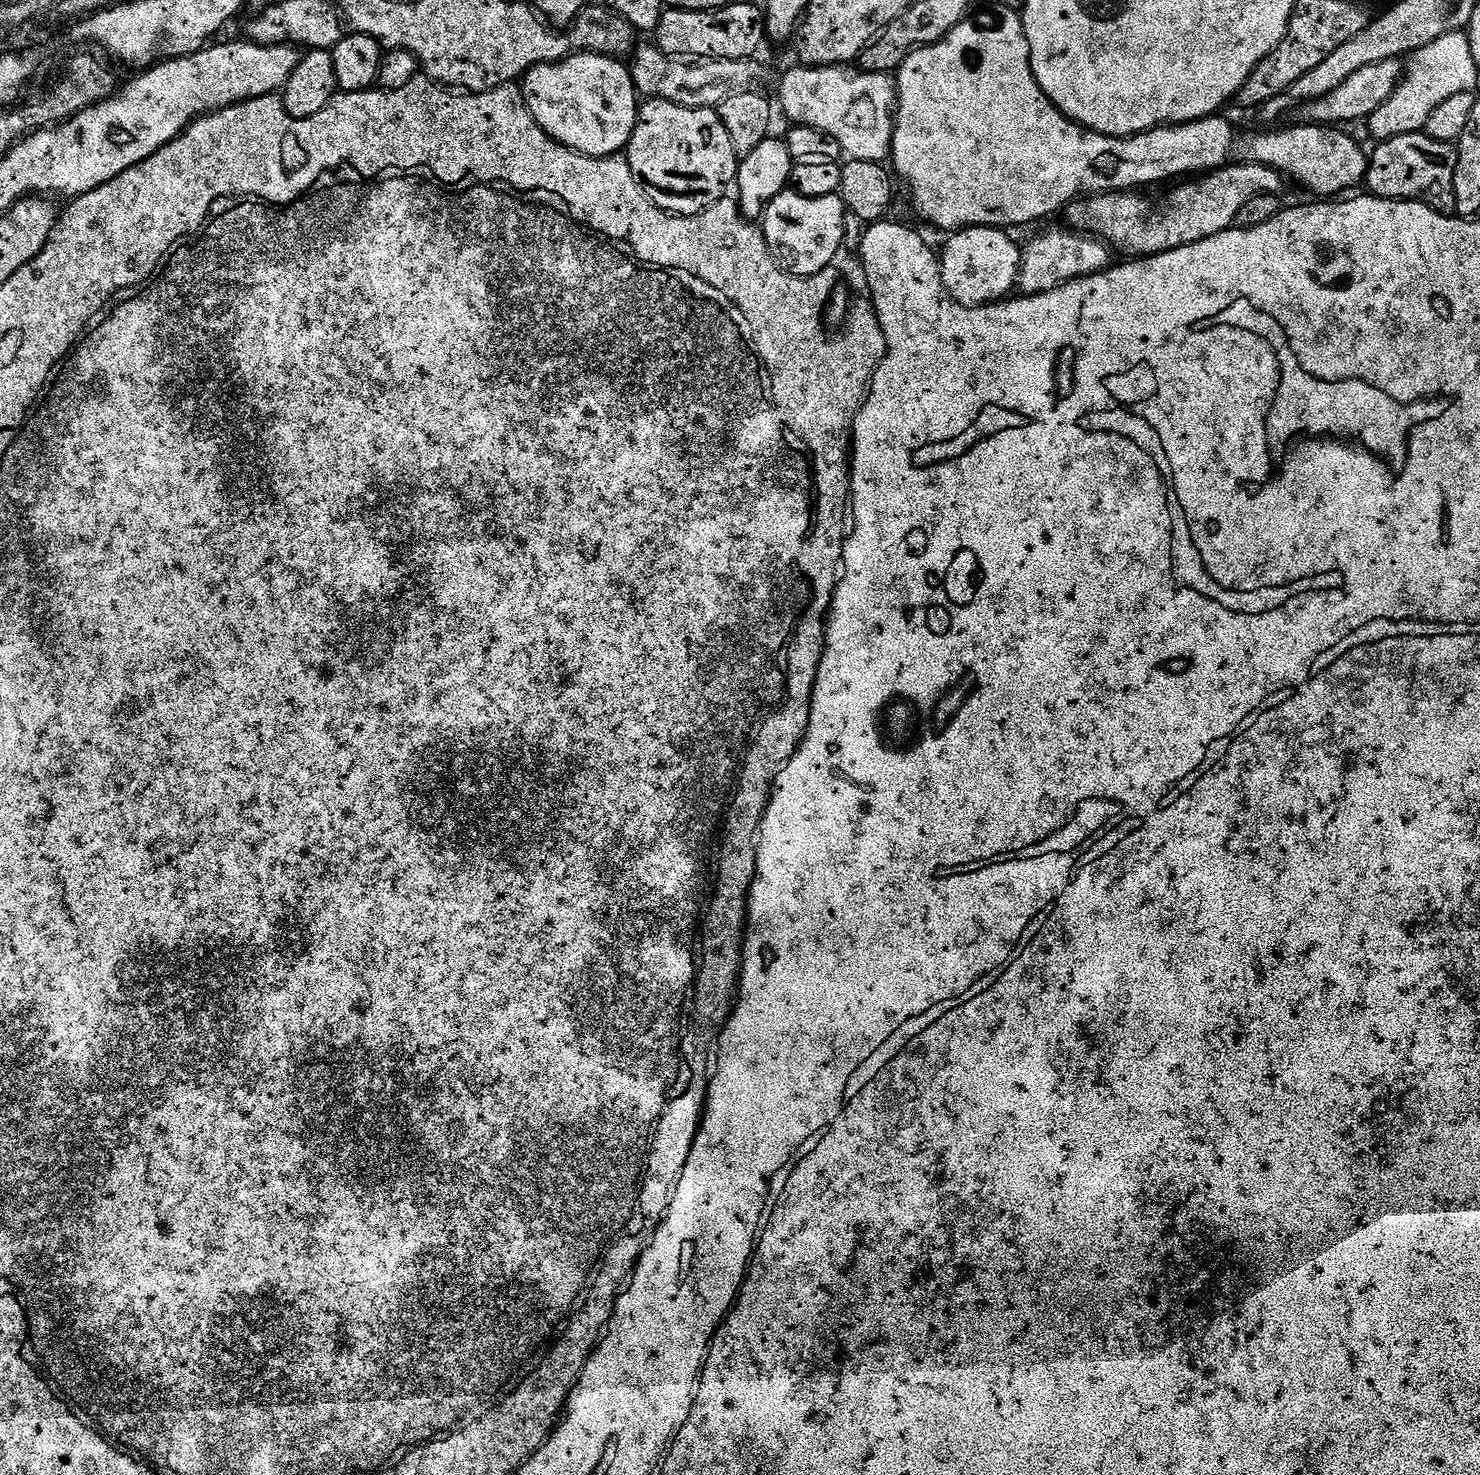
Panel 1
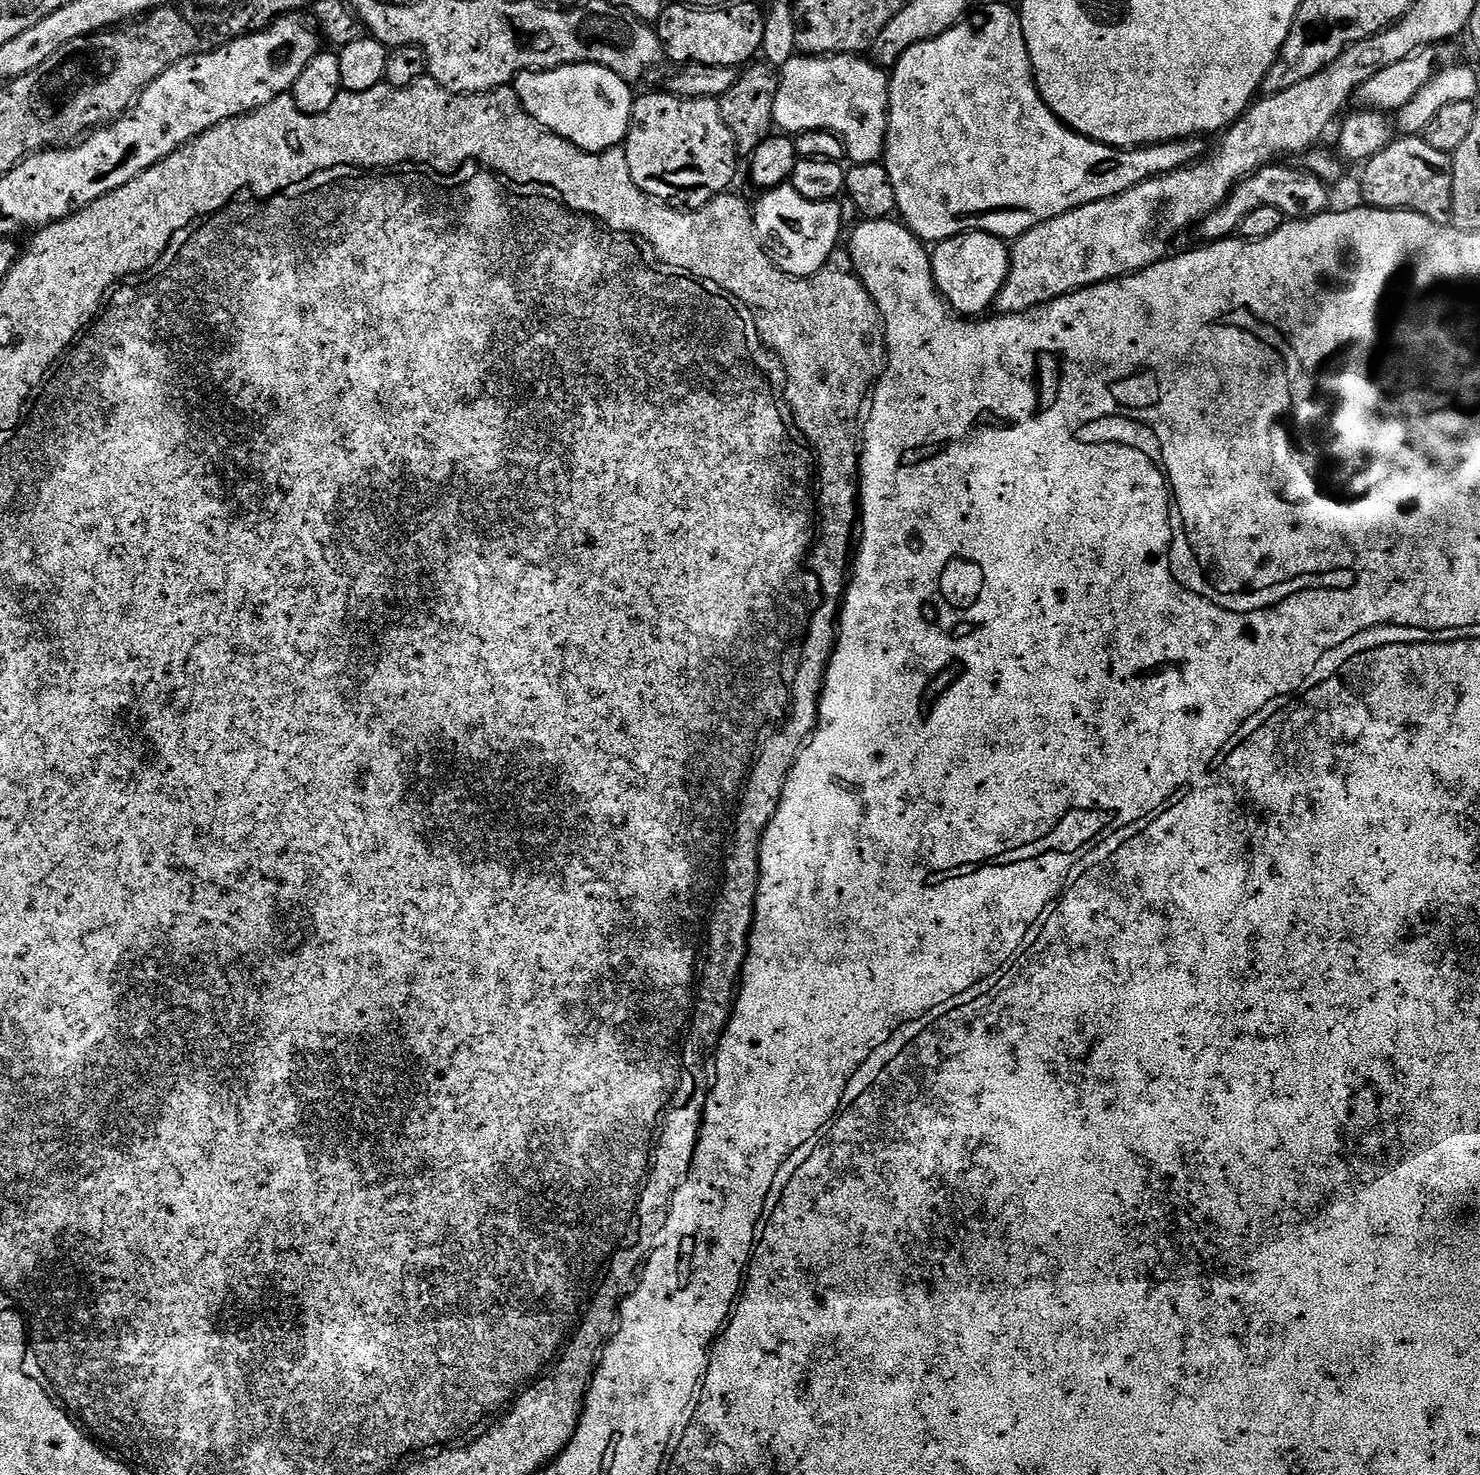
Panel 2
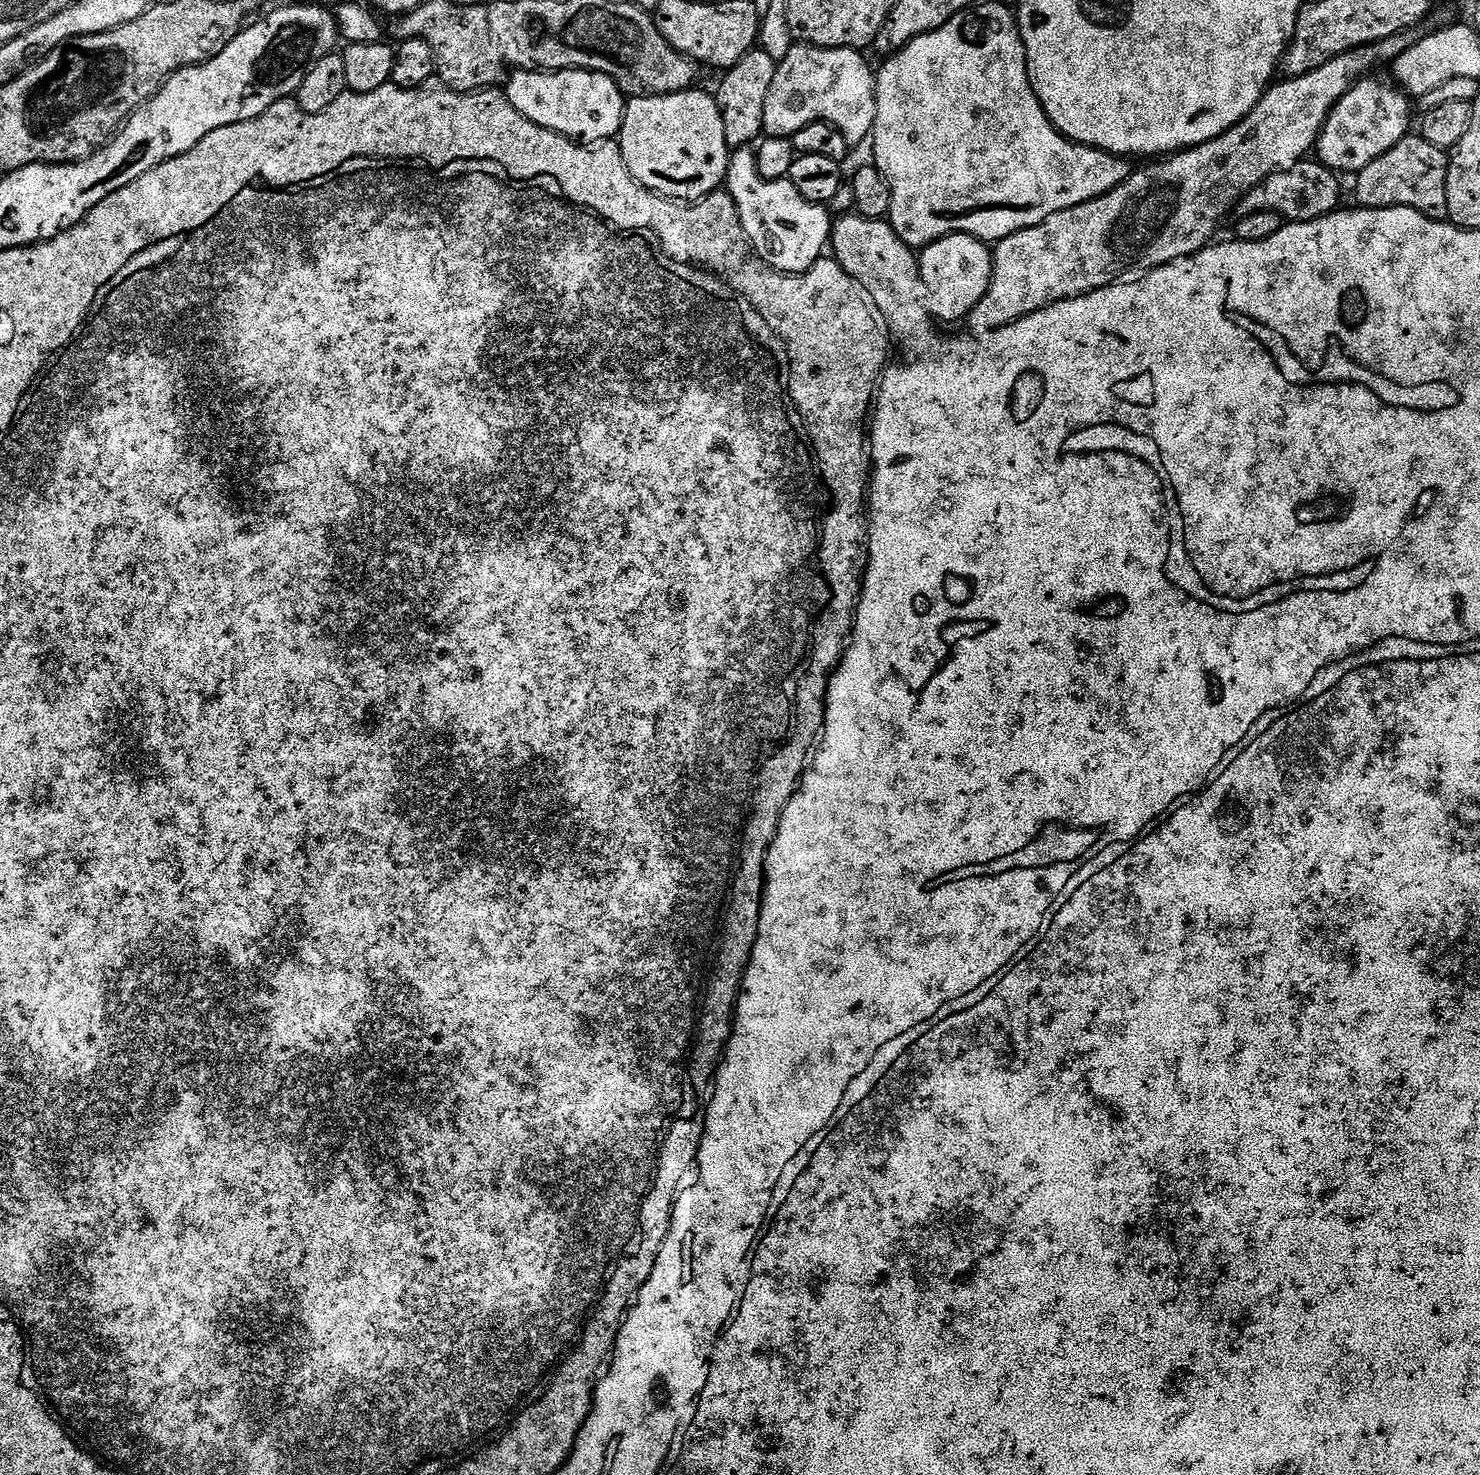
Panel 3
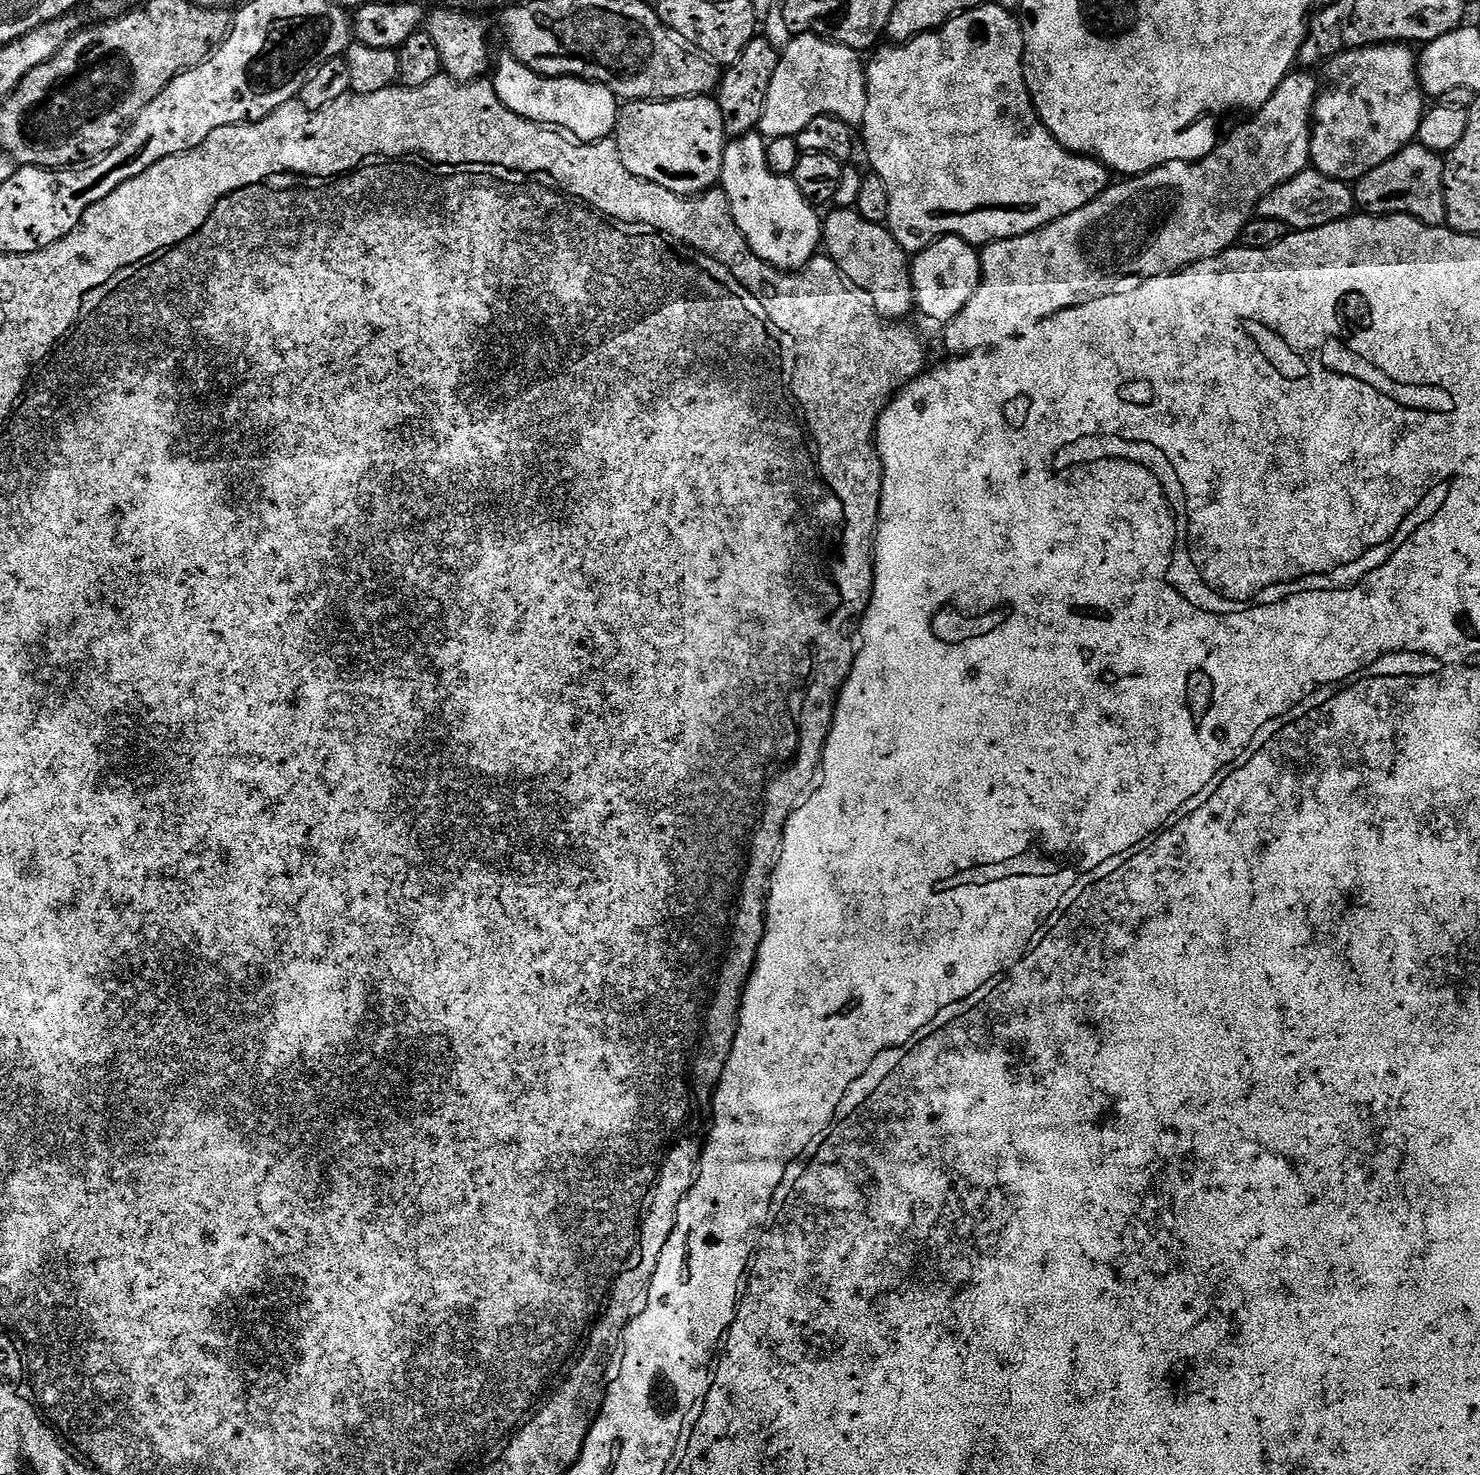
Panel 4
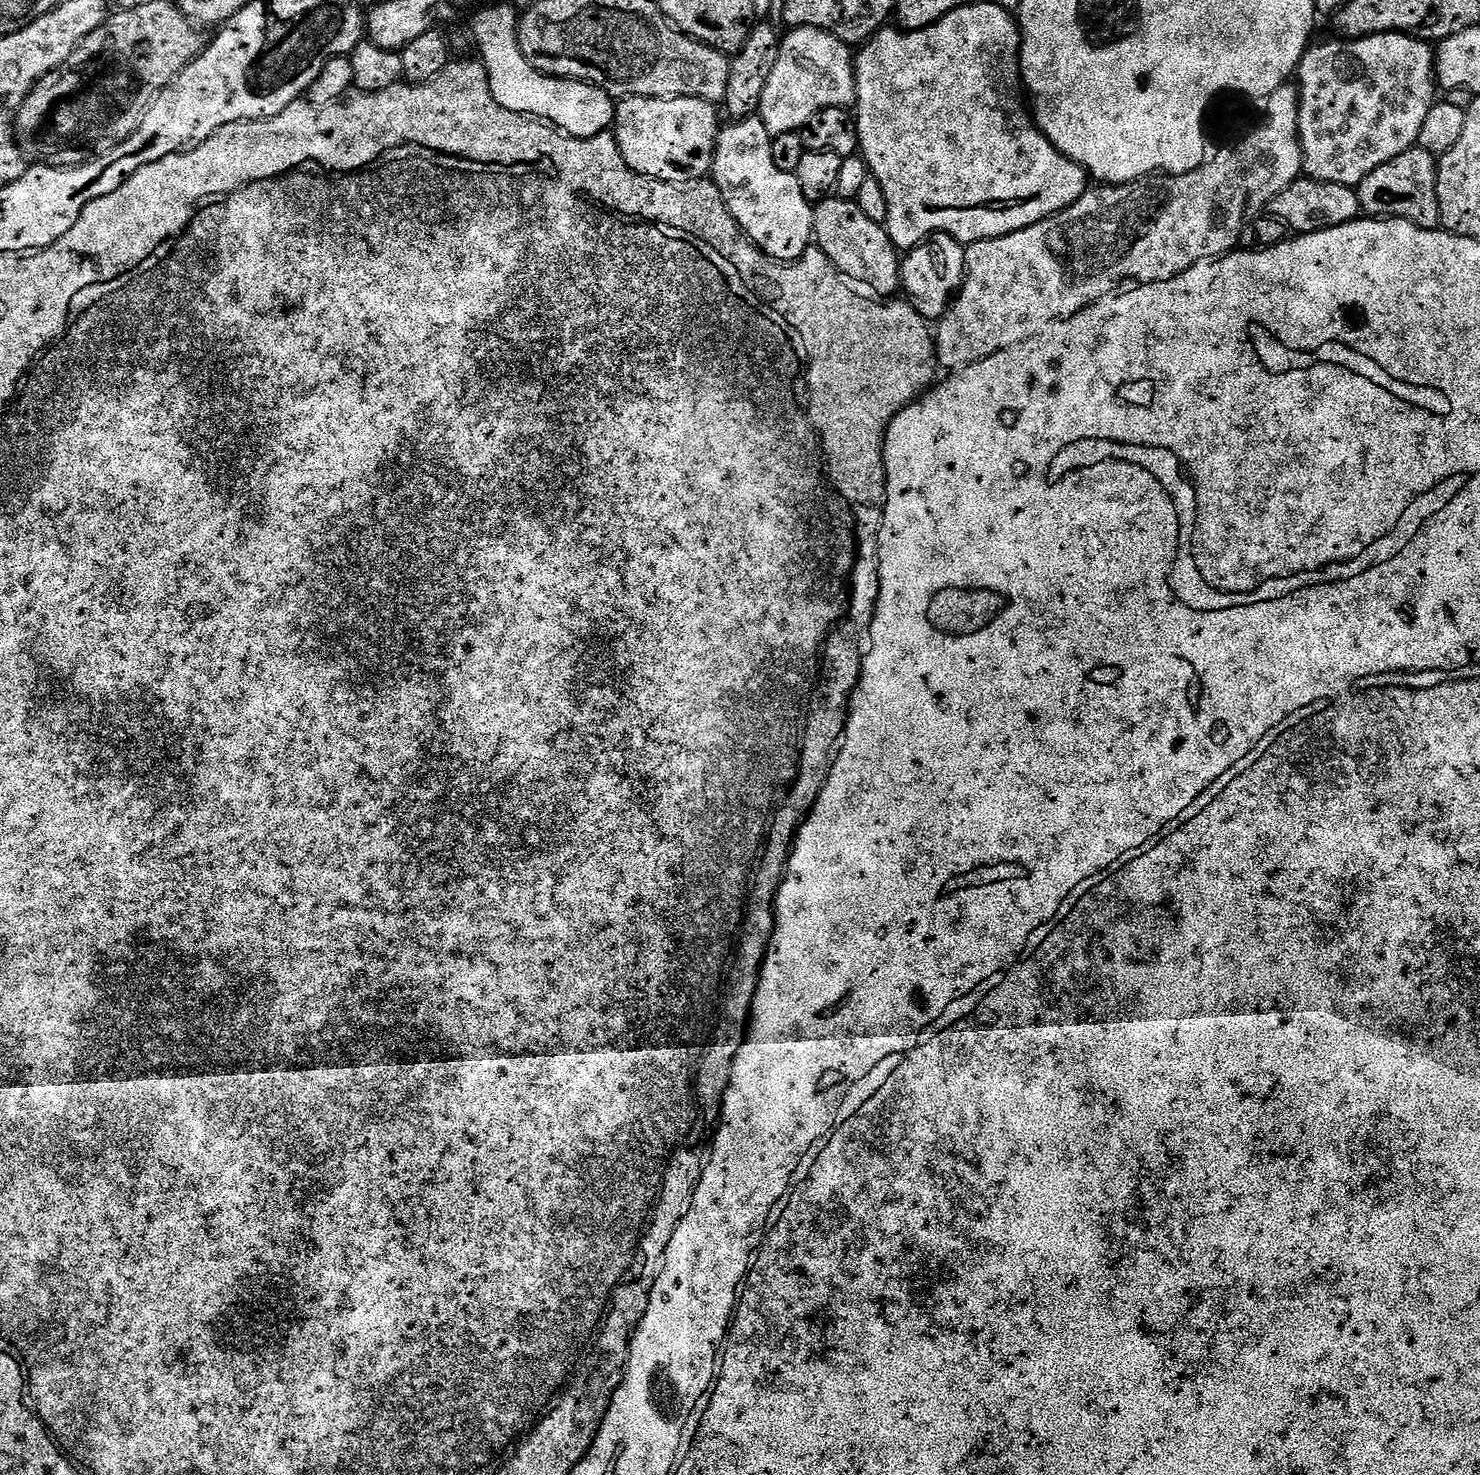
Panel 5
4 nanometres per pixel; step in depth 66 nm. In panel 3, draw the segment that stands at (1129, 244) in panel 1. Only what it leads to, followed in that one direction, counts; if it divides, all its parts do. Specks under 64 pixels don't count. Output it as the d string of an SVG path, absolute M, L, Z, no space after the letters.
M1305 158L1285 172L1275 172L1254 186L1247 196L1240 201L1238 208L1241 213L1273 212L1283 216L1288 222L1310 222L1314 218L1322 218L1326 214L1337 211L1340 204L1340 184L1332 172L1311 164Z

